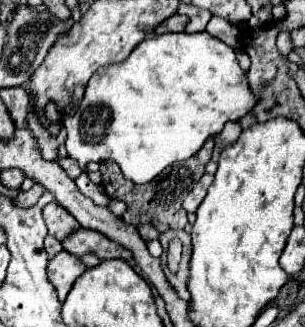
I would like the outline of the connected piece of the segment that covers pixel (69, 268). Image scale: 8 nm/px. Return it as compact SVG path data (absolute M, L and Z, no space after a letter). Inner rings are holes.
M65 249L59 251L59 253L49 261L49 269L47 269L49 281L55 285L61 303L65 301L67 293L71 291L75 279L77 279L79 275L83 275L85 269L87 269L85 263L81 263L79 257L71 255L71 253L65 251Z

